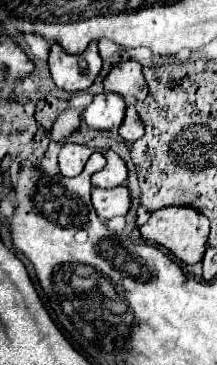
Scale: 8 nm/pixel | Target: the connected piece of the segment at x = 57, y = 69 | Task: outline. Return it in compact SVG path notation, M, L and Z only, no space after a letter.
M55 43L49 51L49 69L55 85L69 93L91 87L101 71L97 43L91 43L81 55L69 55Z

